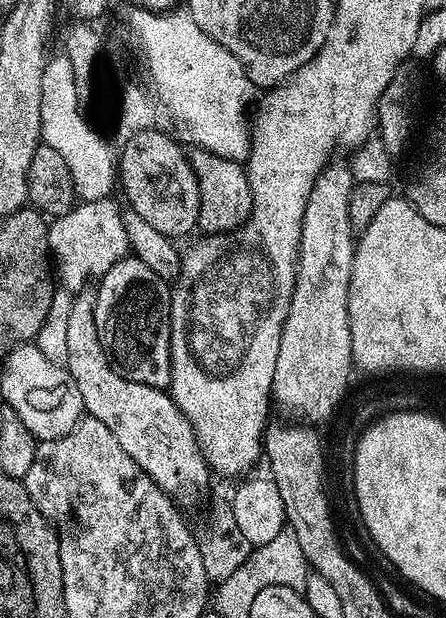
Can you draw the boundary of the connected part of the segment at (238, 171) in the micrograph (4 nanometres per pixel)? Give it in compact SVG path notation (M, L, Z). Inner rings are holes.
M199 147L188 153L188 161L198 179L200 210L196 224L199 232L204 235L227 235L233 229L240 228L252 213L252 192L245 166Z

